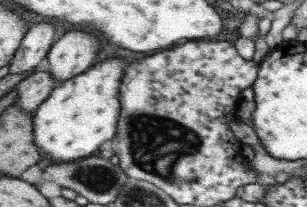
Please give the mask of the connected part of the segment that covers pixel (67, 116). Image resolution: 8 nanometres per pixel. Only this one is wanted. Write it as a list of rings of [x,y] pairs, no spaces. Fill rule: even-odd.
[[[108,58],[88,70],[57,84],[47,100],[33,112],[34,144],[50,162],[68,162],[90,157],[108,146],[117,131],[121,108],[119,87],[128,62]]]

